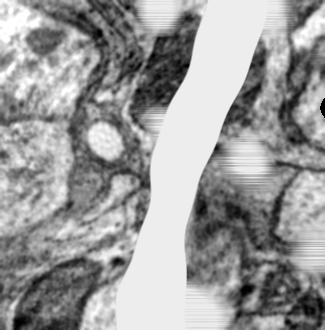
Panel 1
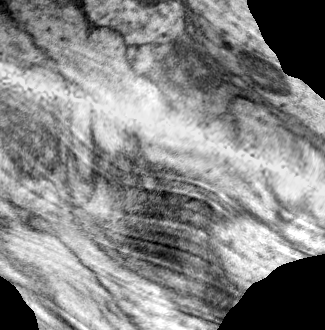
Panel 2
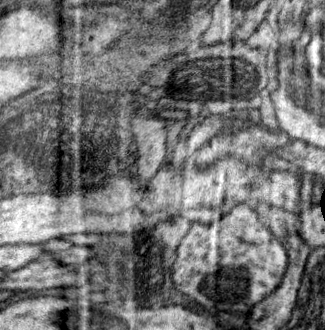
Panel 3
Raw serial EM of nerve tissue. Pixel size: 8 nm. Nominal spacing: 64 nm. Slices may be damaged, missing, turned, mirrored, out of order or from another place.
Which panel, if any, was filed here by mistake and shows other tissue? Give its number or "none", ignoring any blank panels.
1

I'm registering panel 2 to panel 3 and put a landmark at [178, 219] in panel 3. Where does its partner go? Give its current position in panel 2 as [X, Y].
[128, 69]

